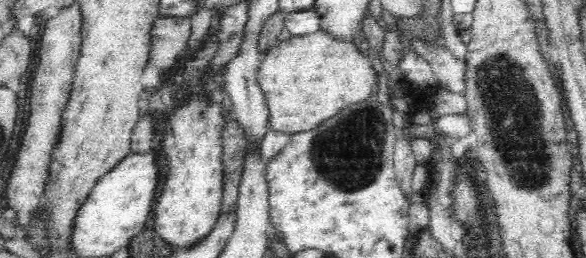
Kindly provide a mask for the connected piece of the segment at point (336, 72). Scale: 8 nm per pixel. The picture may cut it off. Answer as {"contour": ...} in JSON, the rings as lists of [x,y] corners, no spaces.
{"contour":[[[321,27],[315,33],[301,37],[291,36],[287,41],[279,41],[267,52],[261,60],[257,79],[270,109],[271,130],[291,135],[311,131],[326,119],[339,113],[340,109],[357,101],[371,99],[379,81],[379,73],[352,41],[351,37],[335,35],[332,31]]]}

